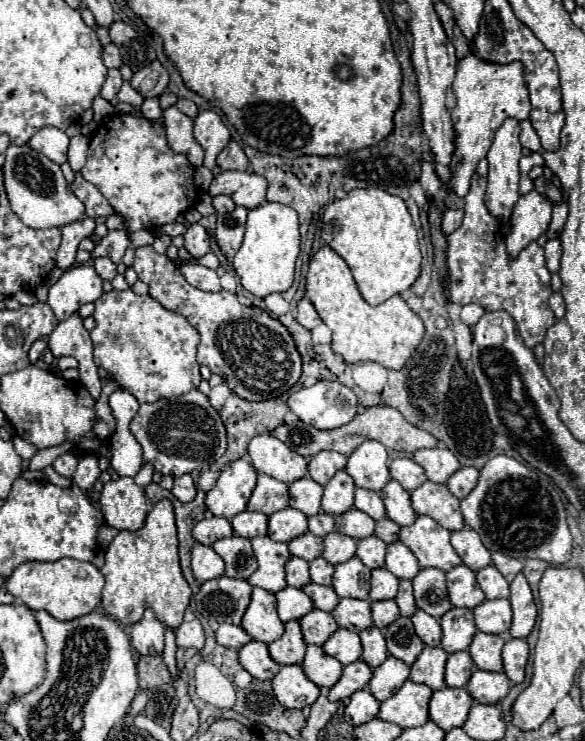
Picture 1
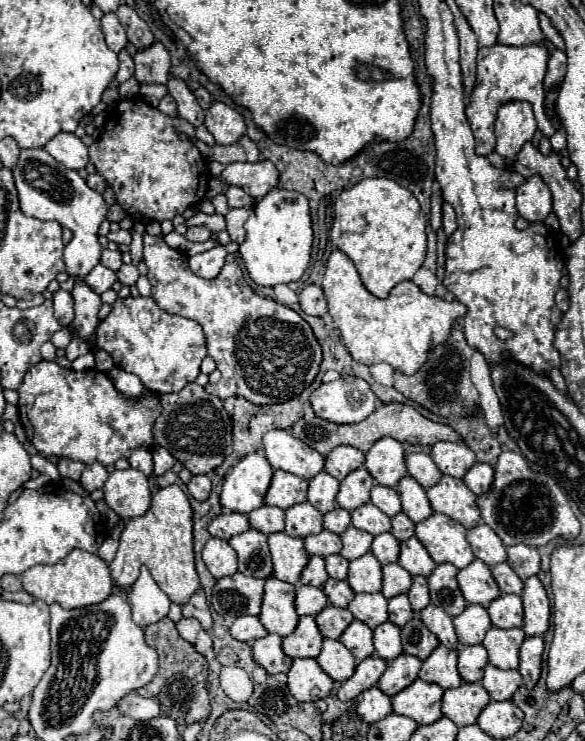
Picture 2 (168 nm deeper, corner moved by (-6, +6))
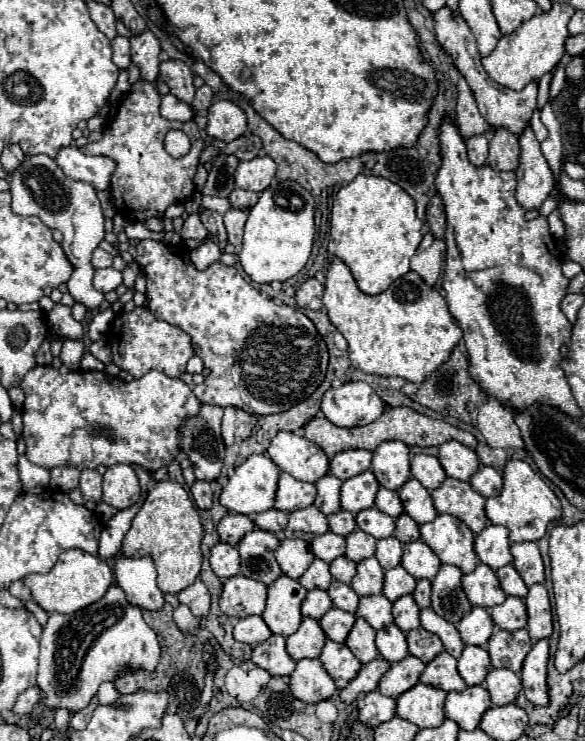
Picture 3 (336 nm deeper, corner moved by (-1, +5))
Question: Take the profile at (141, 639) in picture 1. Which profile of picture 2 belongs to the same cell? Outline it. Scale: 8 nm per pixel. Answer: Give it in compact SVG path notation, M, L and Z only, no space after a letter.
M142 567L138 581L128 593L128 603L132 607L134 623L146 629L150 623L158 623L158 619L164 619L168 615L172 601L166 597L166 593L162 593L146 567Z

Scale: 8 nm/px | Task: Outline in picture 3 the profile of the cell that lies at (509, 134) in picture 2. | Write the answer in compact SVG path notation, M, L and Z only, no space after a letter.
M443 6L441 10L433 12L433 24L435 24L435 36L437 36L437 42L441 44L443 52L447 52L455 64L455 68L465 76L475 100L477 100L477 106L479 106L479 112L481 116L493 124L493 130L495 128L505 128L513 134L521 134L523 128L527 126L533 110L537 108L537 82L529 82L523 90L519 92L511 90L511 88L505 88L501 84L497 84L495 80L489 78L489 74L485 72L483 64L481 64L481 54L477 50L477 42L467 26L467 22L457 14L453 12L451 8Z

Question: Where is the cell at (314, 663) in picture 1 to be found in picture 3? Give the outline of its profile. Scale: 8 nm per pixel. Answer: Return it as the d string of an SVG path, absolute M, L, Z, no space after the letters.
M327 640L321 658L323 668L331 678L341 678L341 680L353 680L357 672L361 670L361 662L353 656L353 652L345 644L337 644L333 640Z

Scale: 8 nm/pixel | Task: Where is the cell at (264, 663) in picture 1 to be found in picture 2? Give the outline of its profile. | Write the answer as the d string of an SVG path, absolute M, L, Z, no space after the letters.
M266 635L256 639L252 645L254 661L264 667L270 675L286 673L292 665L292 659L282 651L282 637L280 635Z

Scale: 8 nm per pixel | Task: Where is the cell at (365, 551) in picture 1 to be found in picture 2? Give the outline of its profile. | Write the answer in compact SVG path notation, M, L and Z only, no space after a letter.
M382 533L382 535L376 535L374 541L372 541L372 549L374 557L382 563L382 565L388 565L388 563L394 563L400 555L400 543L396 541L396 537L392 533Z

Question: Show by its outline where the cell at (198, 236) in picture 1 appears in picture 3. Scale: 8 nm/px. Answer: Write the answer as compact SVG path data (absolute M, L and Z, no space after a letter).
M191 214L185 224L183 224L183 230L181 230L181 238L187 240L187 238L195 238L195 240L205 240L209 236L209 232L205 230L205 226L201 224L201 218L199 214Z

